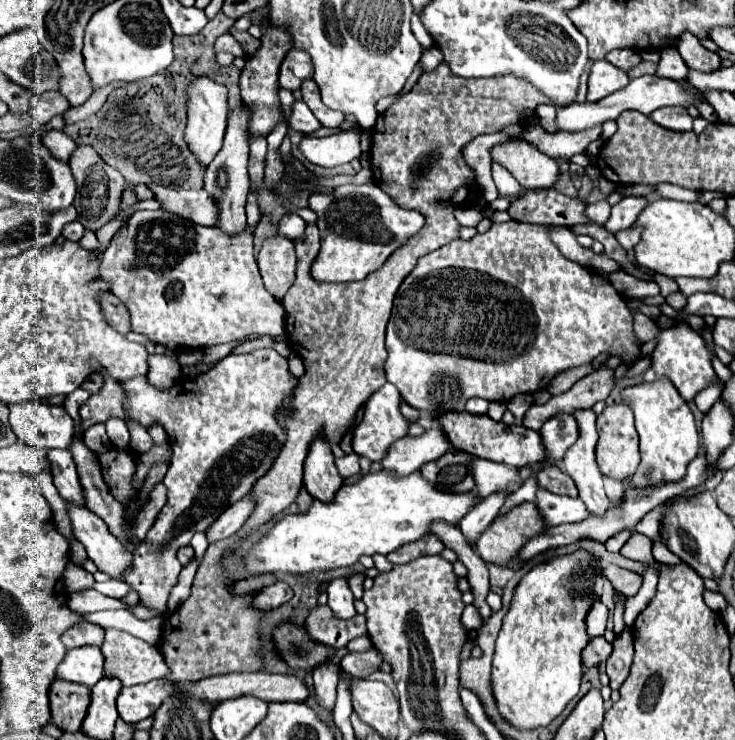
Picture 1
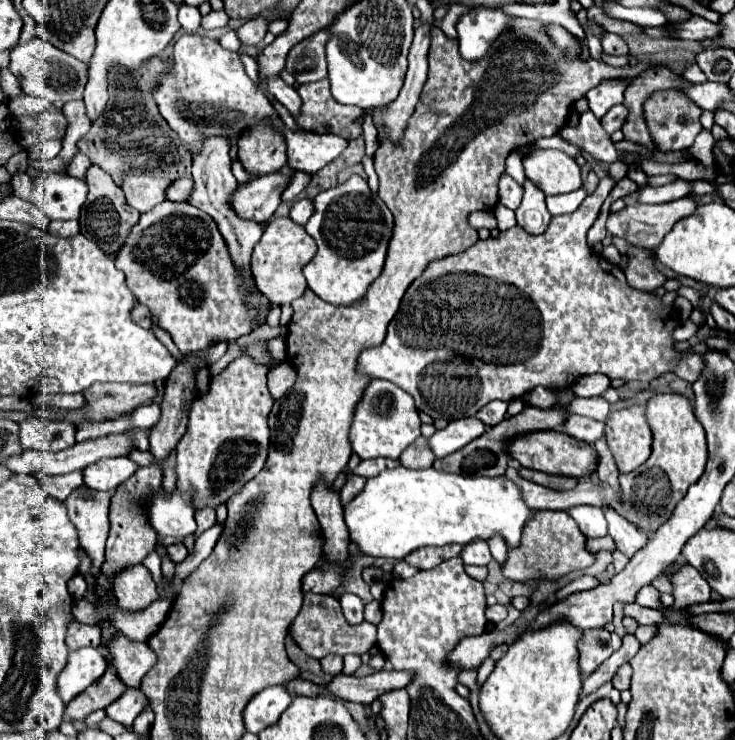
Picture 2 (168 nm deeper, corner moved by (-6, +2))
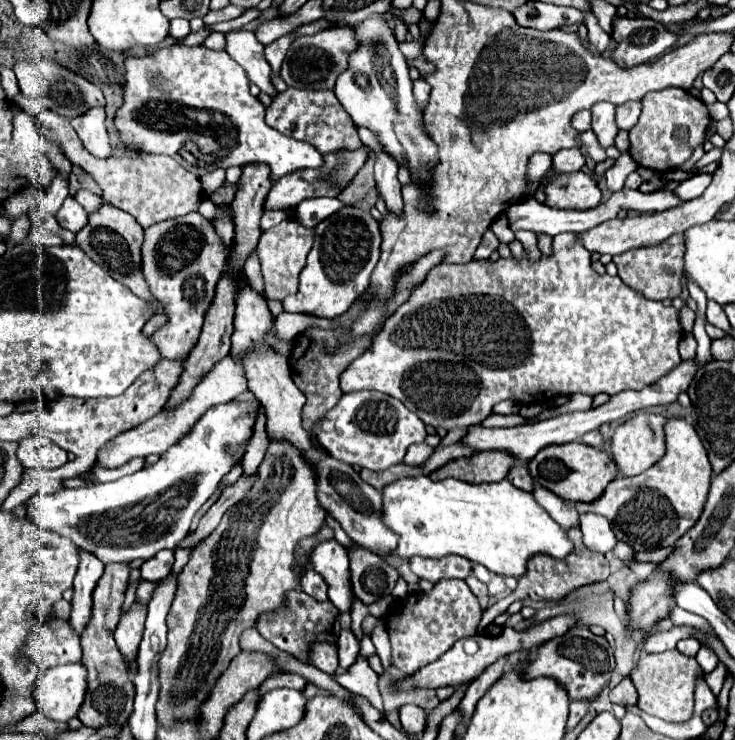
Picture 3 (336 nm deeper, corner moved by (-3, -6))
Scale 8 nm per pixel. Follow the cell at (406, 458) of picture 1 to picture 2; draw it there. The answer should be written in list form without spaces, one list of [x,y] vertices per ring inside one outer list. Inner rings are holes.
[[[475,417],[453,419],[453,421],[449,421],[449,425],[445,429],[435,431],[427,439],[427,443],[429,443],[431,451],[435,453],[435,457],[443,459],[443,457],[459,451],[461,447],[465,447],[467,443],[471,443],[473,439],[477,439],[483,433],[485,433],[485,423],[481,423]]]

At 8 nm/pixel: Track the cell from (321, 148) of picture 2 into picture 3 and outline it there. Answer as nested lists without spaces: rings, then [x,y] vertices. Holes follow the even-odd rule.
[[[172,45],[156,49],[154,53],[148,53],[144,57],[126,57],[124,67],[124,103],[116,111],[114,125],[118,129],[122,147],[126,149],[170,155],[184,169],[192,171],[198,177],[218,167],[228,169],[234,165],[268,165],[270,181],[274,183],[276,179],[292,171],[322,165],[322,155],[312,145],[276,133],[264,123],[264,105],[250,95],[248,75],[244,75],[244,69],[236,61],[232,61],[226,51],[210,51],[202,45]]]

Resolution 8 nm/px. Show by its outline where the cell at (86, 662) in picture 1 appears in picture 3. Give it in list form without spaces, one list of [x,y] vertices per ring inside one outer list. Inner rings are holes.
[[[82,663],[42,671],[34,689],[38,711],[52,721],[70,721],[76,717],[86,693],[86,675],[88,671]]]

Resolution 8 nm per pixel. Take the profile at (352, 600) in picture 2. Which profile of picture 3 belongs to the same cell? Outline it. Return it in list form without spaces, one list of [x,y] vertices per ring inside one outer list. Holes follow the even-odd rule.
[[[350,629],[341,630],[340,637],[338,637],[338,657],[340,657],[340,667],[342,669],[348,669],[356,657],[358,657],[358,651],[360,651],[360,645],[354,637],[354,633]]]

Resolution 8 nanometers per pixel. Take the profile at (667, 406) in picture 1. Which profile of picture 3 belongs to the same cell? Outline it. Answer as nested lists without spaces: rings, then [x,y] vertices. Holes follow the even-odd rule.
[[[668,419],[664,431],[668,449],[654,467],[636,477],[616,477],[606,487],[604,495],[592,503],[572,503],[578,513],[584,513],[580,515],[580,529],[588,549],[608,553],[618,541],[628,543],[634,551],[672,547],[698,521],[710,491],[712,467],[708,453],[696,429],[684,419]]]

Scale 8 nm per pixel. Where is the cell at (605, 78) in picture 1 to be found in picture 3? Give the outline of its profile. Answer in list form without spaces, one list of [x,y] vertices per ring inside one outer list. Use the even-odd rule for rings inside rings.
[[[596,103],[592,107],[592,131],[596,133],[600,147],[608,149],[614,145],[614,139],[618,135],[618,127],[614,121],[614,105],[612,103]]]

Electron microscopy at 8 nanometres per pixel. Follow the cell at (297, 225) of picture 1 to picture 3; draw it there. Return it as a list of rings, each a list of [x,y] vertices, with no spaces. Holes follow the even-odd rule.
[[[318,197],[318,199],[308,199],[308,201],[302,201],[298,207],[296,207],[296,213],[294,213],[294,219],[298,223],[302,223],[304,227],[314,227],[318,225],[320,221],[324,221],[328,215],[340,211],[348,207],[346,203],[342,203],[340,199],[330,199],[330,197]]]

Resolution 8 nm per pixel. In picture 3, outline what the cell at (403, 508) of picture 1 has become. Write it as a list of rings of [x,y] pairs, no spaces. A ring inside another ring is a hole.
[[[414,477],[414,479],[400,479],[392,485],[382,489],[384,495],[384,513],[382,521],[400,535],[398,549],[394,555],[398,557],[444,557],[444,555],[462,555],[472,563],[480,563],[496,575],[502,577],[522,577],[526,573],[528,559],[534,555],[550,555],[554,559],[564,559],[572,553],[574,545],[562,529],[532,497],[532,493],[522,491],[502,479],[498,483],[480,483],[470,485],[458,479],[444,479],[444,481],[430,481],[430,477]]]

